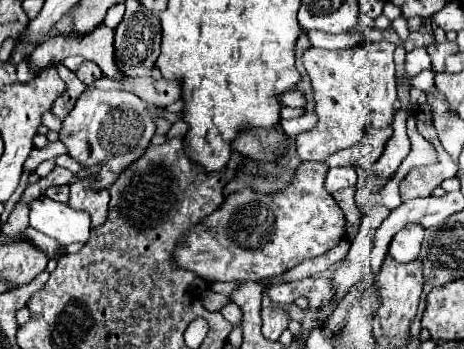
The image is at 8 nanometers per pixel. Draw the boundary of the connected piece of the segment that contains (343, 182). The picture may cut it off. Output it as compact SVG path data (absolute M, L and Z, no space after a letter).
M337 167L337 169L329 169L327 179L325 179L325 189L329 193L347 189L347 187L355 187L357 185L357 173L353 167Z

